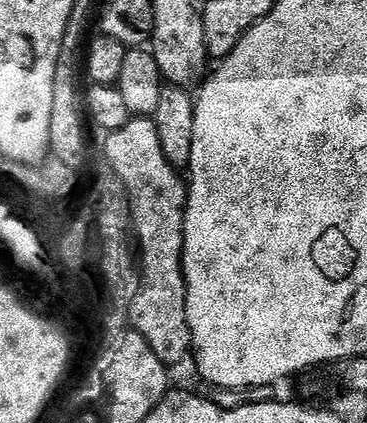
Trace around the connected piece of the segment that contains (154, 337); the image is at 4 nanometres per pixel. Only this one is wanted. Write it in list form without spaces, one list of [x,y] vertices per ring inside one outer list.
[[[131,116],[128,123],[124,123],[124,127],[120,127],[116,131],[106,133],[106,157],[108,160],[109,168],[116,171],[116,175],[123,180],[124,187],[126,188],[127,195],[130,197],[130,214],[132,218],[132,229],[138,232],[138,245],[142,248],[142,261],[140,257],[140,276],[141,285],[138,288],[138,293],[131,301],[130,307],[130,322],[133,332],[139,333],[144,339],[148,341],[148,347],[152,347],[152,351],[156,351],[156,355],[167,367],[175,367],[182,360],[189,358],[192,353],[192,346],[194,340],[190,334],[188,327],[188,291],[186,290],[186,280],[184,279],[184,271],[182,270],[182,252],[184,251],[184,215],[186,214],[186,198],[188,196],[188,185],[184,180],[183,174],[179,170],[172,167],[172,163],[168,163],[168,159],[164,159],[164,147],[160,147],[160,135],[156,135],[156,127],[153,120],[149,117],[136,117]]]

